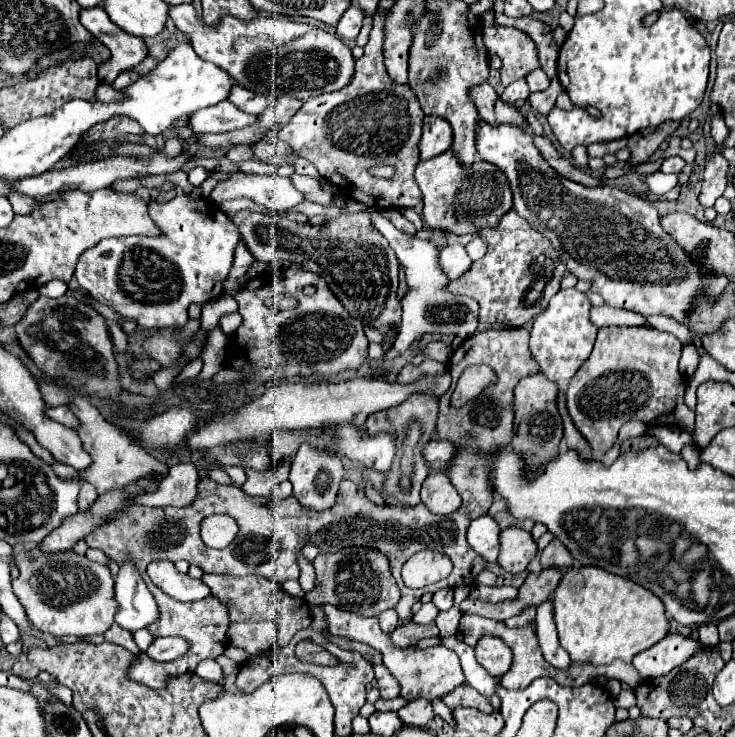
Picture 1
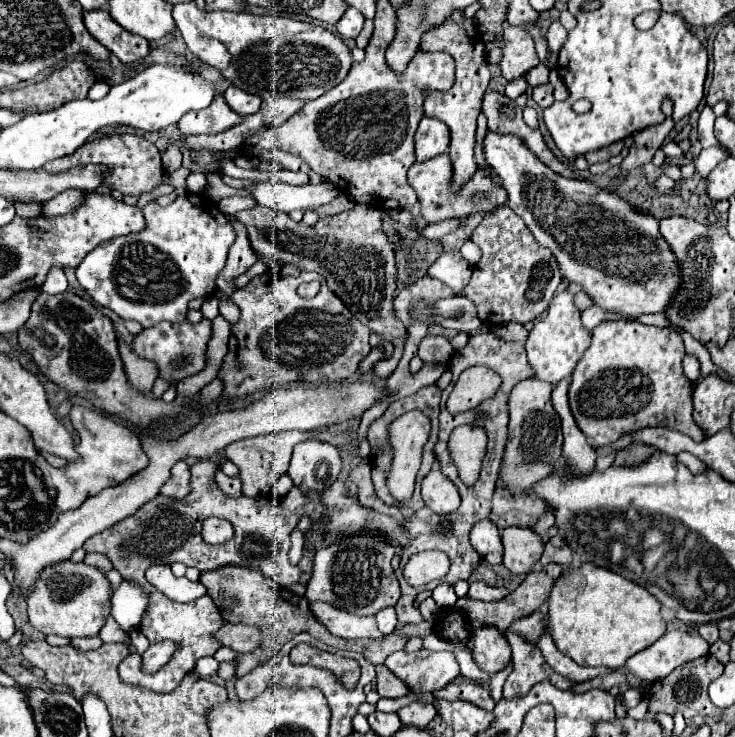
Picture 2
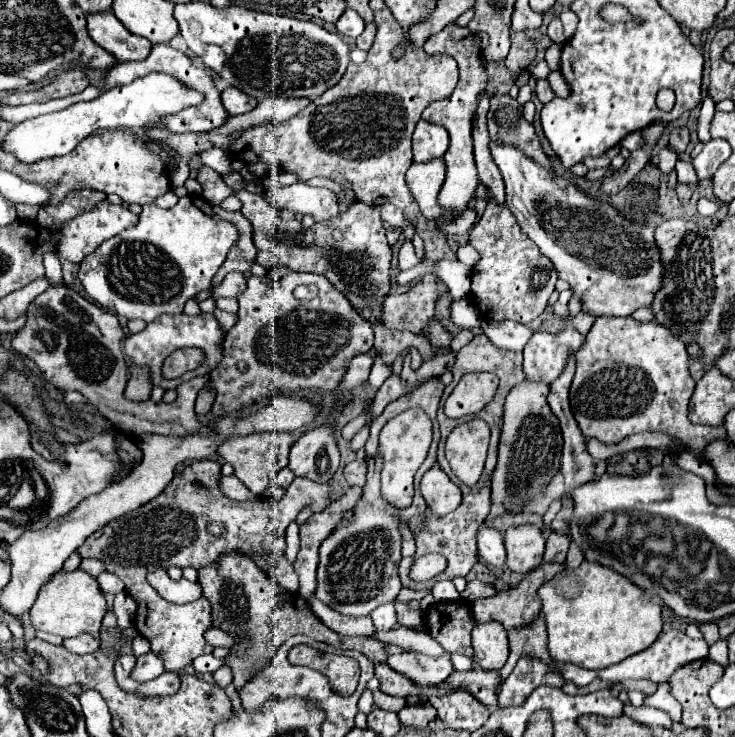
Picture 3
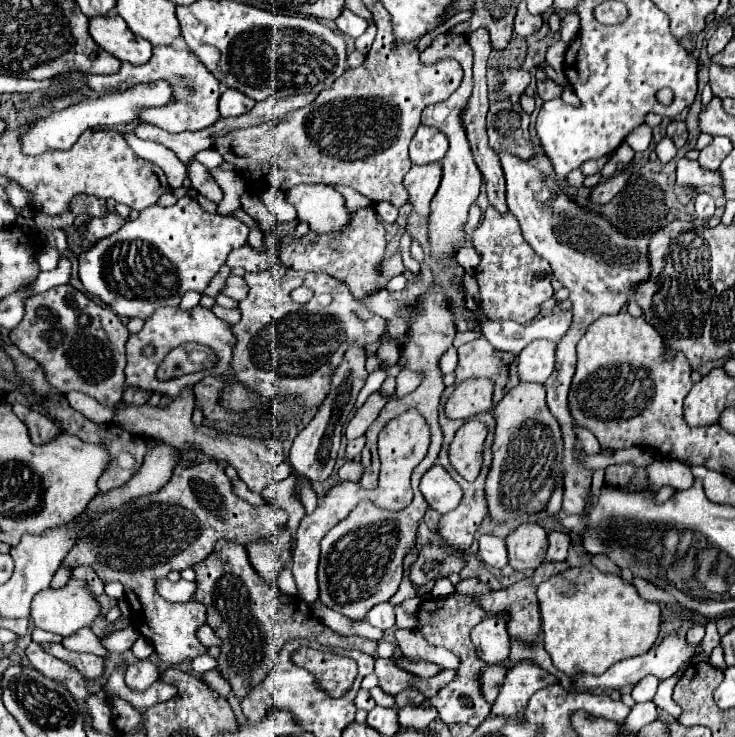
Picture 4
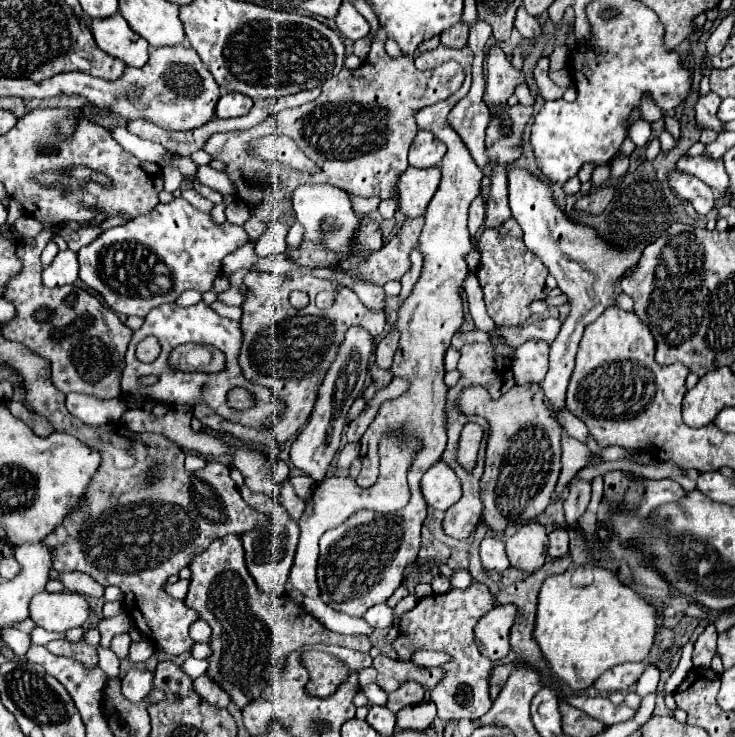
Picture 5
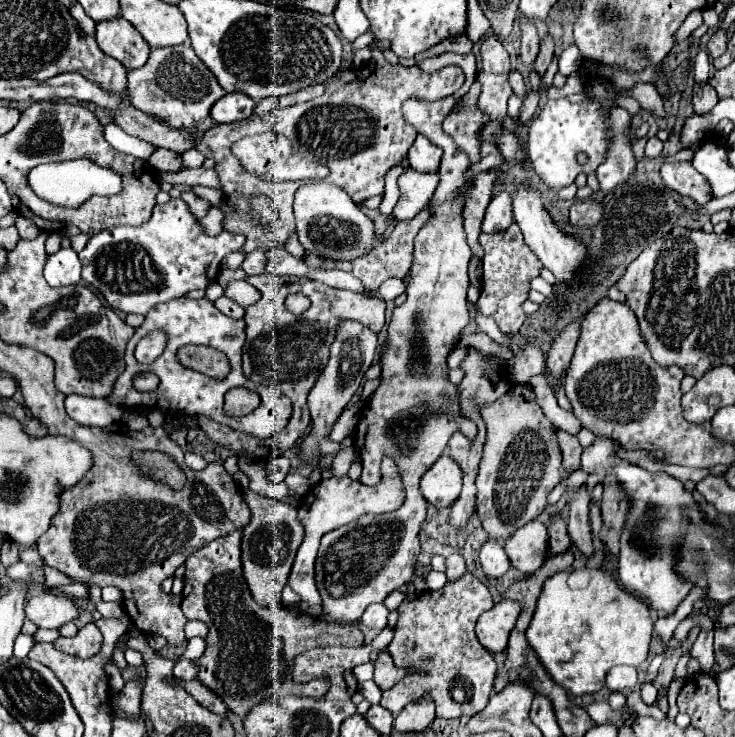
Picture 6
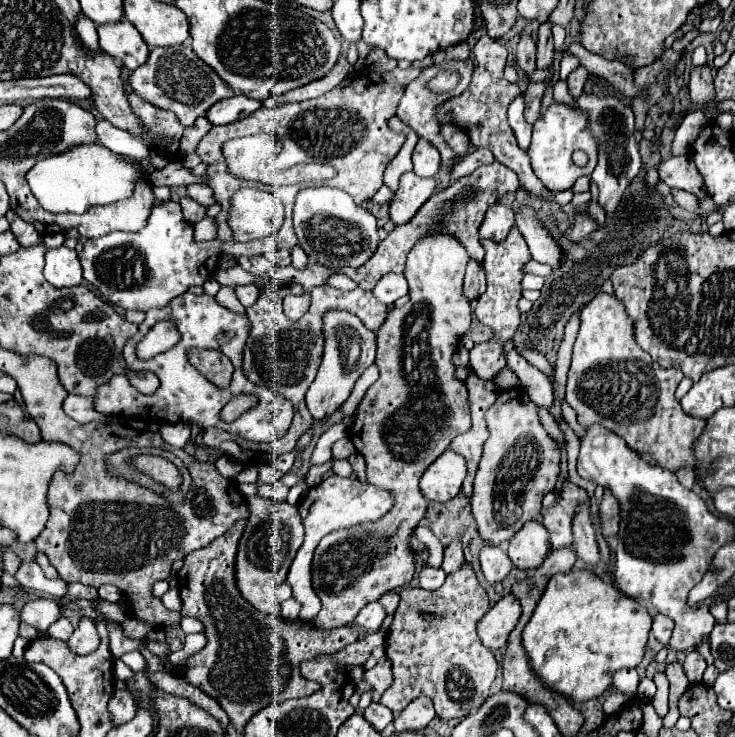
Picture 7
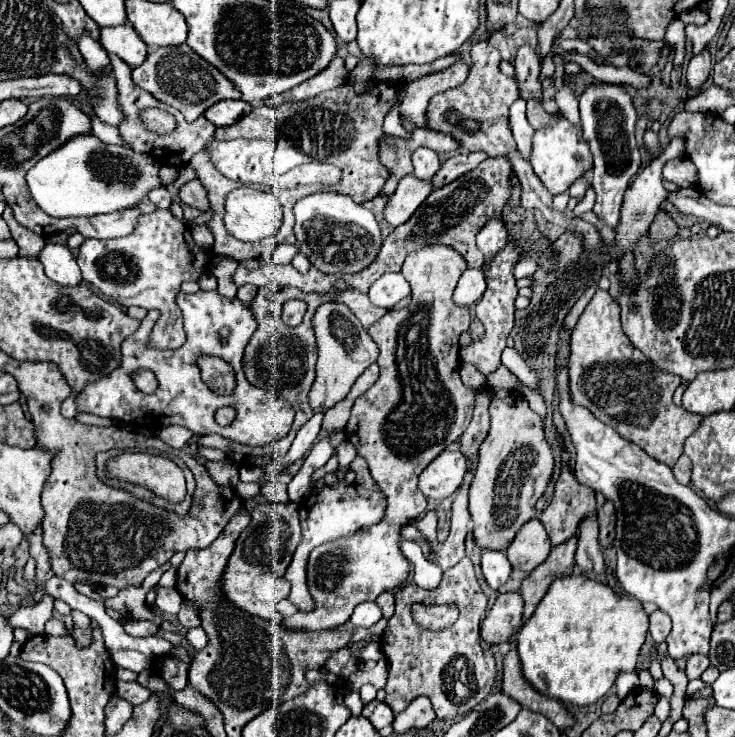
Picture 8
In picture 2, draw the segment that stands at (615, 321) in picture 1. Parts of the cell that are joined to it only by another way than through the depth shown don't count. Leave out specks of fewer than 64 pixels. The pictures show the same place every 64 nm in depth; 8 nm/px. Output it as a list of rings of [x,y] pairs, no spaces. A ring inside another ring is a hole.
[[[586,308],[584,310],[584,314],[582,314],[582,324],[584,324],[584,328],[588,328],[588,330],[592,330],[594,326],[598,326],[600,322],[604,322],[604,320],[612,320],[612,318],[622,318],[622,316],[616,316],[616,314],[608,314],[608,312],[604,312],[602,308]]]

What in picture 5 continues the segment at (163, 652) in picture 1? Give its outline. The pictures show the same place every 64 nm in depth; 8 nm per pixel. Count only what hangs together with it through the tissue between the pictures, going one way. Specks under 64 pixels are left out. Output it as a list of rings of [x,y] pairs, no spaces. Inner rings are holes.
[[[130,670],[122,678],[122,694],[128,698],[128,702],[144,700],[148,692],[152,690],[152,672],[150,670]]]

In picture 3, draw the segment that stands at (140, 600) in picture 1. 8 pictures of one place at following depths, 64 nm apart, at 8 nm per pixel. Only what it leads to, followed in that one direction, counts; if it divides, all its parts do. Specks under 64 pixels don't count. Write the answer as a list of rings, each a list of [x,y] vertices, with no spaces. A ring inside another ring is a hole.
[[[126,592],[116,594],[116,600],[114,600],[114,614],[116,614],[116,618],[118,618],[118,626],[120,626],[120,628],[128,628],[128,626],[134,622],[136,602],[134,602]]]

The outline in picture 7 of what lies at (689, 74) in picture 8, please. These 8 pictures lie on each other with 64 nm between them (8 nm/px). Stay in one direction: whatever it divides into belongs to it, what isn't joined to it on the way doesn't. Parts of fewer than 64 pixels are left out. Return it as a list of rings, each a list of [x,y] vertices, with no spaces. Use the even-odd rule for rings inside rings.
[[[694,66],[690,72],[690,98],[692,102],[708,102],[714,98],[714,84],[712,84],[712,74],[710,74],[710,66]]]

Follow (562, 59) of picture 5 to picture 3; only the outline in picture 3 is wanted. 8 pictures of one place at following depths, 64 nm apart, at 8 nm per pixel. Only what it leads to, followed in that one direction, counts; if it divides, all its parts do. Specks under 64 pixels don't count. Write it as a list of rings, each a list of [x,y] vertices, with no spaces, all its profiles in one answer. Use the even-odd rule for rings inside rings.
[[[553,44],[545,53],[545,60],[552,71],[560,70],[561,52],[563,45]]]

